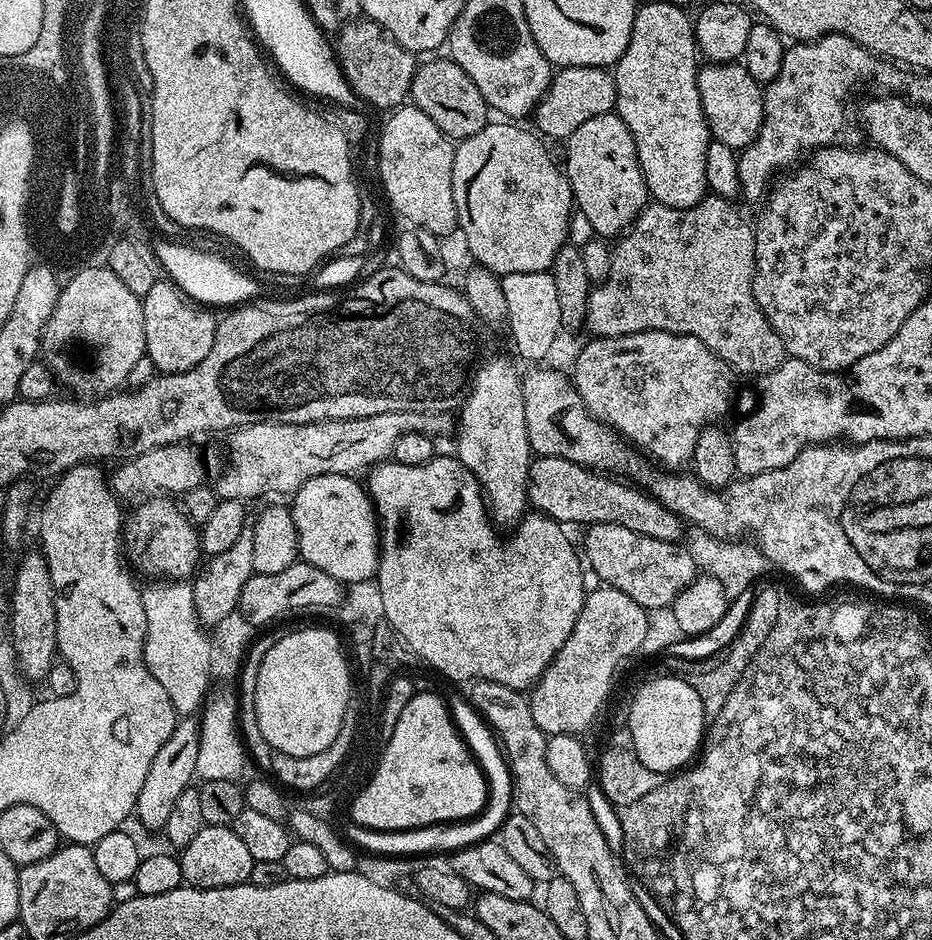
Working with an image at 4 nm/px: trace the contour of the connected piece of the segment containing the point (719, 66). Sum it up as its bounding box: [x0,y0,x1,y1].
[697,62,764,150]

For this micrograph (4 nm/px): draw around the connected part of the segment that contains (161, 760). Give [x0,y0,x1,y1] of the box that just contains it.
[134,718,200,833]

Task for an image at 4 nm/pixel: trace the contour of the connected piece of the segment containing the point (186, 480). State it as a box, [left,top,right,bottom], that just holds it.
[110,442,205,502]

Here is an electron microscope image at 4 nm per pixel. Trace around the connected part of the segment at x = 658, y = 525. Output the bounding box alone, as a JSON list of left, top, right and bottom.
[528,456,686,541]

